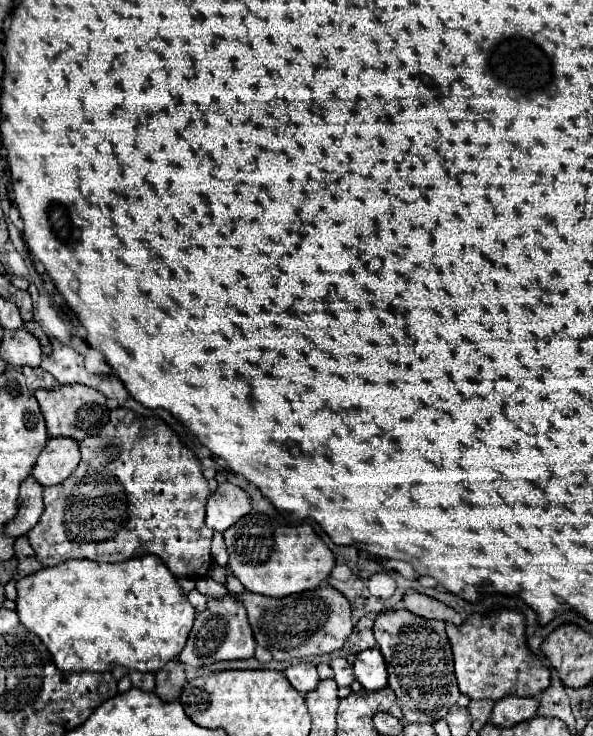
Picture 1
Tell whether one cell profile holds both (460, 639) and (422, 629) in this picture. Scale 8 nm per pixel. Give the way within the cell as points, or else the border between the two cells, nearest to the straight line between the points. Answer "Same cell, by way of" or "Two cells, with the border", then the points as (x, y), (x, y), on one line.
Two cells, with the border (446, 623), (446, 633), (451, 645), (451, 650), (454, 658), (455, 676), (461, 694)

